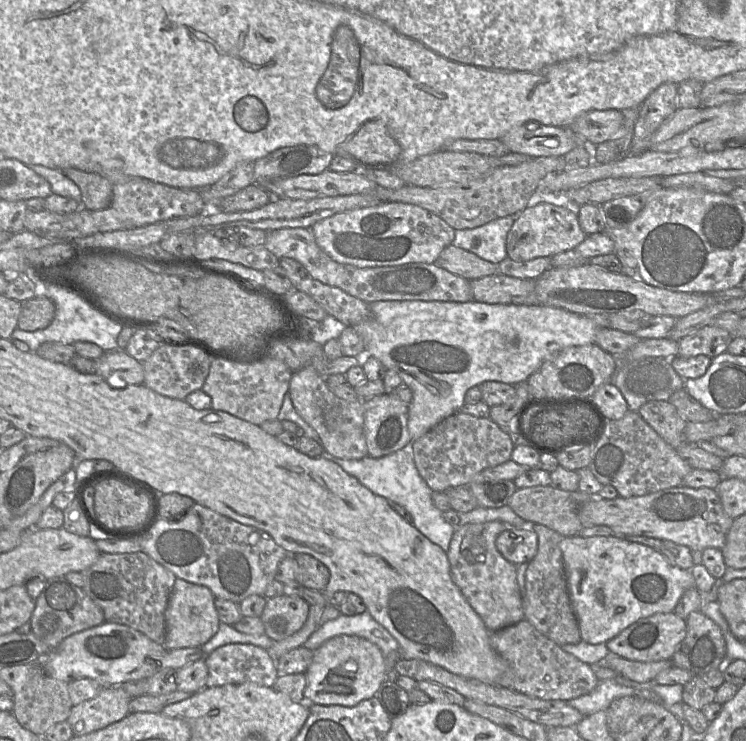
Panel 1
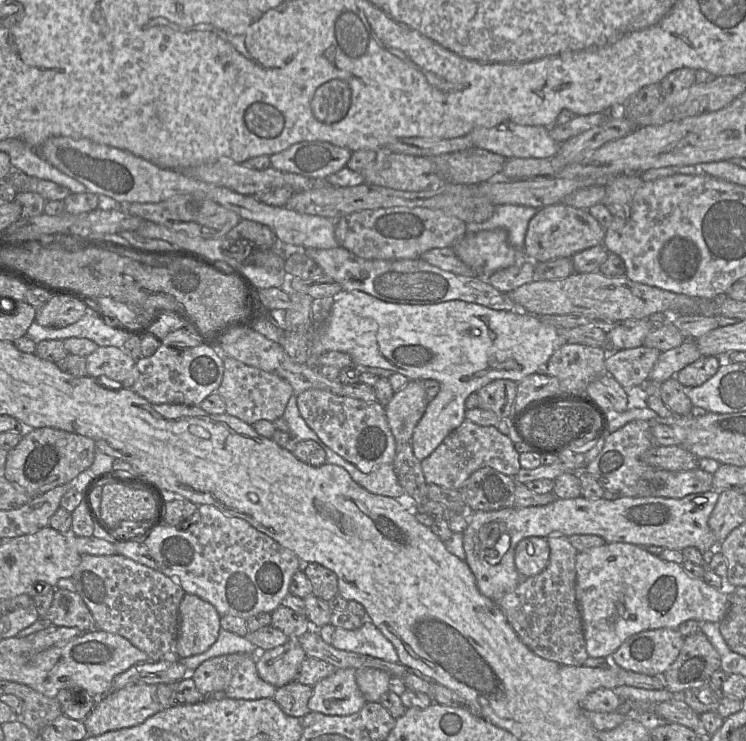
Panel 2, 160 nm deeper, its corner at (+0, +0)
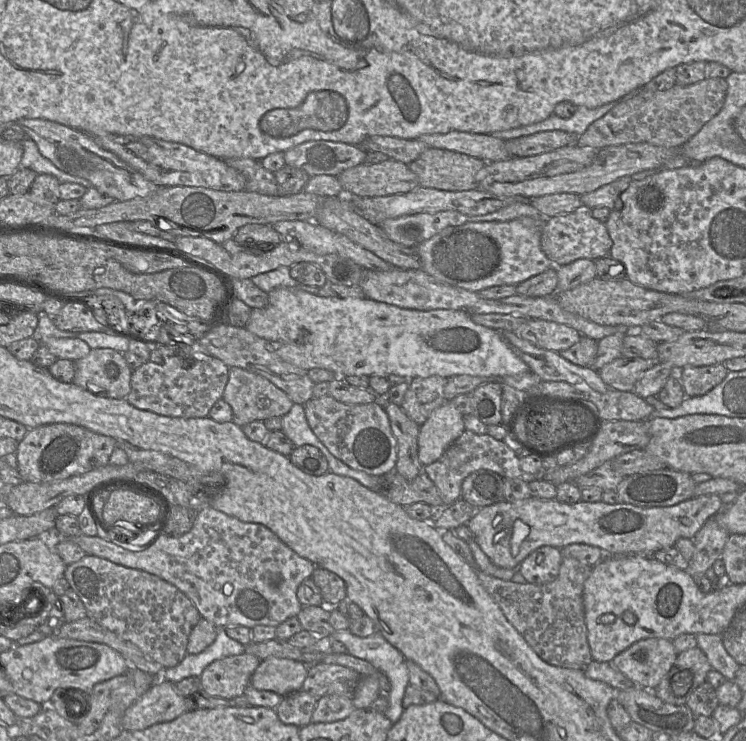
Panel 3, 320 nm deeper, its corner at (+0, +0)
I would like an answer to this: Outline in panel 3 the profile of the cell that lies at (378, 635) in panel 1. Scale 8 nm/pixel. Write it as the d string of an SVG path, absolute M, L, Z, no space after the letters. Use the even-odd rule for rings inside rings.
M335 630L332 638L343 643L347 653L371 663L379 672L383 672L390 681L388 692L389 705L384 713L394 724L403 713L402 699L409 684L406 659L378 631L368 637L359 637L349 630Z

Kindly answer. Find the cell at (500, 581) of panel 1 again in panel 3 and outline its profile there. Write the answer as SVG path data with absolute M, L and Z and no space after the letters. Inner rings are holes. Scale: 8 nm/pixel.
M716 494L692 497L668 507L640 507L628 503L607 504L603 501L579 501L567 504L556 499L528 499L507 502L502 500L492 505L476 509L476 513L466 525L474 535L474 541L497 566L515 568L533 551L541 546L553 546L559 549L582 543L597 546L607 555L652 554L655 551L674 547L679 538L693 539L698 530L710 518L714 518L724 508L721 497Z

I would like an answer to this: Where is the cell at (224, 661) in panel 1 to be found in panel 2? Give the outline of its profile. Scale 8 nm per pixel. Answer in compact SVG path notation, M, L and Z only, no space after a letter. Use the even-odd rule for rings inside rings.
M248 655L238 665L230 684L224 690L228 698L245 700L274 698L277 688L260 678L255 656L257 655Z

